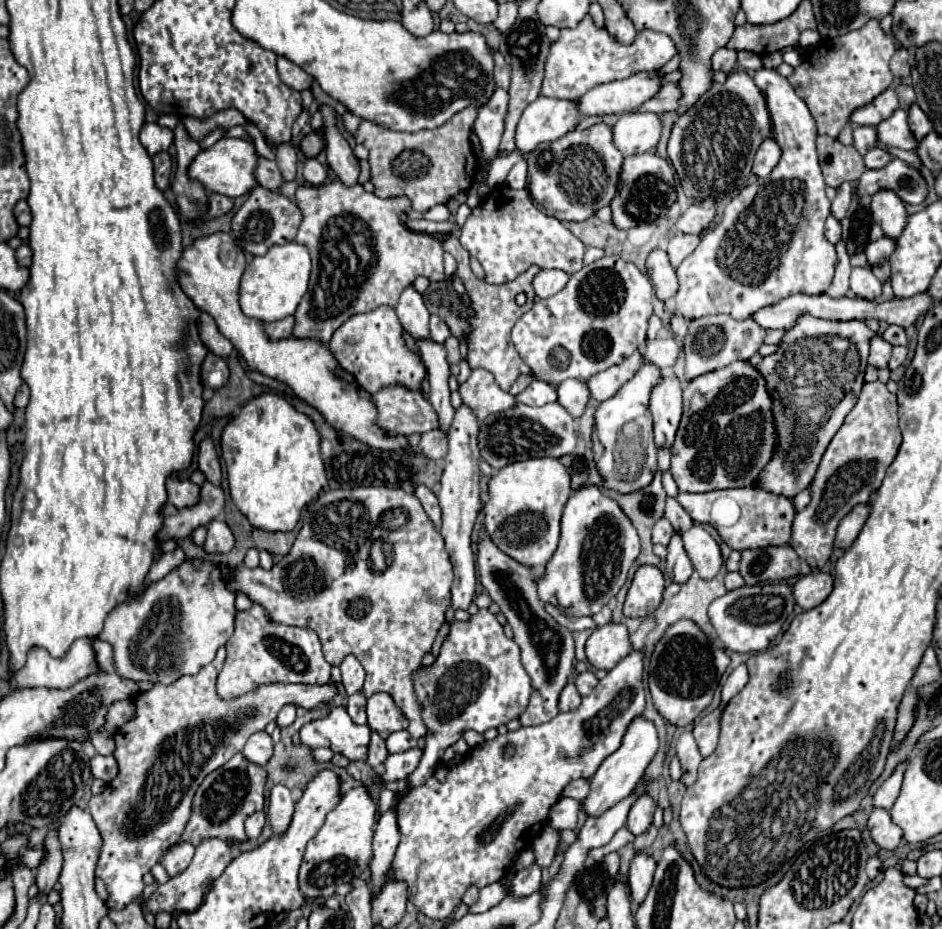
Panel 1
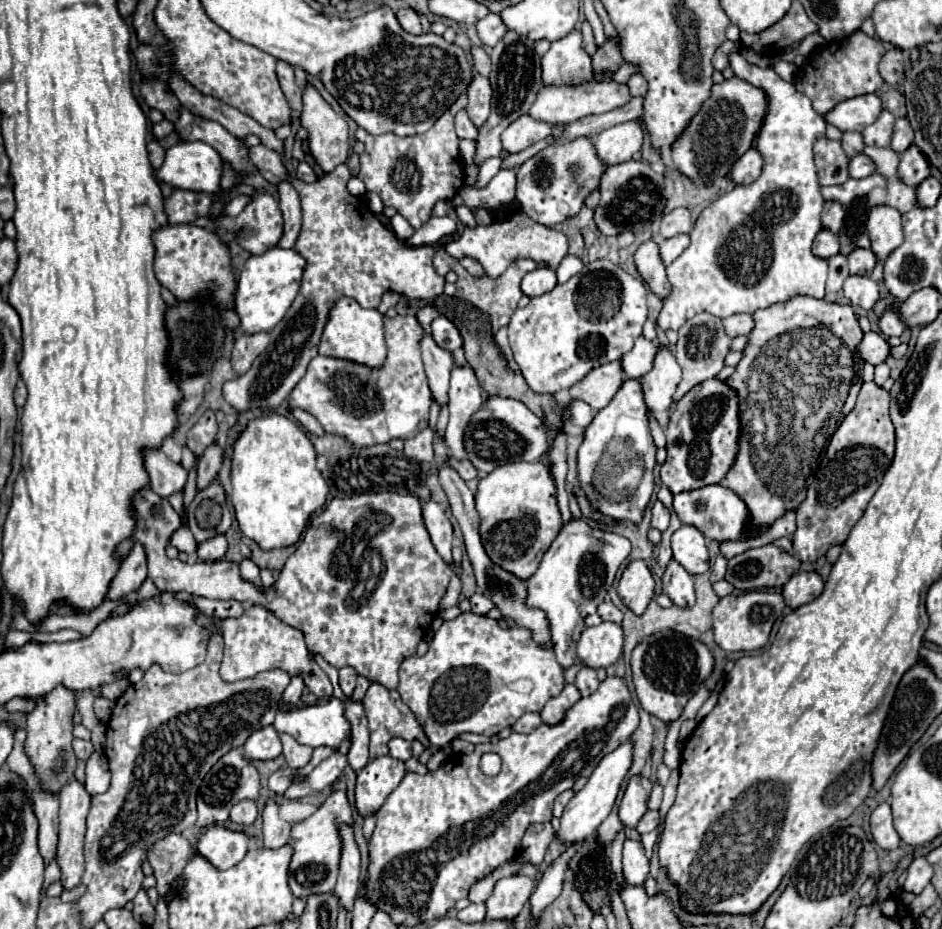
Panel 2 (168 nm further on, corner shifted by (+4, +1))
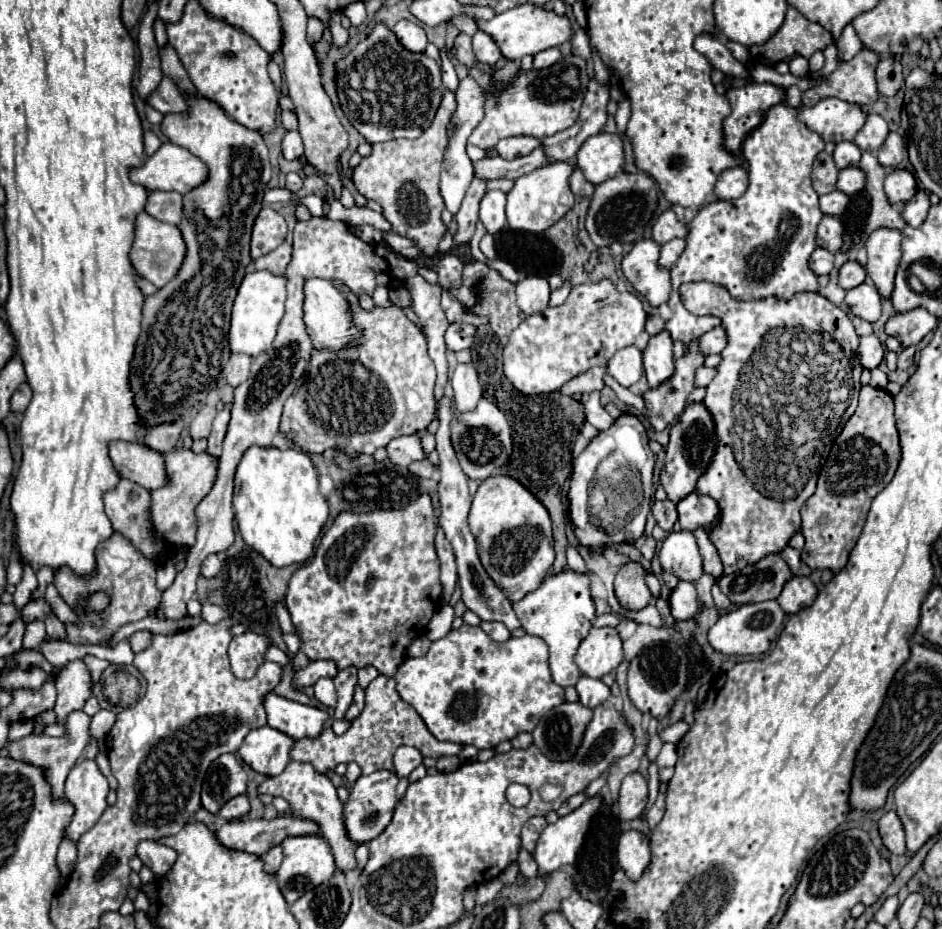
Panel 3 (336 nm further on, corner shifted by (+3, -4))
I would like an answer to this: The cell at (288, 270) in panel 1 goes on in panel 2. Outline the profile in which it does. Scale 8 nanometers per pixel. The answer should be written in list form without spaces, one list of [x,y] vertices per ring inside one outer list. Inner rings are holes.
[[[272,247],[262,255],[252,255],[238,277],[236,289],[236,313],[240,315],[240,331],[242,333],[258,333],[272,331],[286,311],[290,309],[294,297],[298,295],[298,287],[302,281],[302,271],[306,269],[306,259],[298,255],[294,249]]]

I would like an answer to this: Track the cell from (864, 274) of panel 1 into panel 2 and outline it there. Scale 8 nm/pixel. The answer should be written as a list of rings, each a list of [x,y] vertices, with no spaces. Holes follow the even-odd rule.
[[[850,275],[844,283],[844,295],[866,311],[870,311],[880,297],[878,283],[866,275]]]

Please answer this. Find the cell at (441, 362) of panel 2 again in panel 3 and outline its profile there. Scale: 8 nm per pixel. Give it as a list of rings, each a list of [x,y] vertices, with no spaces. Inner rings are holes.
[[[447,398],[439,400],[441,408],[439,408],[439,418],[441,418],[441,426],[437,430],[437,454],[439,454],[439,500],[441,500],[441,516],[439,516],[439,526],[443,528],[449,544],[453,546],[455,558],[457,558],[457,570],[459,570],[459,586],[461,586],[461,600],[465,602],[467,610],[475,612],[481,620],[485,622],[503,622],[511,632],[517,630],[521,624],[511,608],[511,602],[507,600],[505,592],[501,588],[495,586],[495,582],[487,576],[485,568],[481,566],[481,560],[477,556],[477,548],[475,548],[475,538],[469,530],[467,524],[467,514],[469,514],[469,506],[471,506],[471,494],[467,488],[467,476],[461,470],[457,456],[453,452],[451,446],[451,438],[449,438],[449,422],[453,416],[453,408],[449,404]]]

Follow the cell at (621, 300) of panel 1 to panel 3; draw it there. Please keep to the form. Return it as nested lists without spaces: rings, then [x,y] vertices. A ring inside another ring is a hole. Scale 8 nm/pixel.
[[[611,280],[575,286],[565,304],[527,316],[513,330],[503,348],[505,378],[527,396],[557,392],[573,376],[591,366],[603,366],[617,350],[635,344],[645,318],[643,300],[637,294],[619,292]]]

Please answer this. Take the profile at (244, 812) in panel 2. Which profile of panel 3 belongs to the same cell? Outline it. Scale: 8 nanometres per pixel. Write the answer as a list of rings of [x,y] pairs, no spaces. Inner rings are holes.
[[[235,796],[235,800],[229,800],[227,804],[223,804],[223,808],[219,808],[217,816],[225,818],[225,820],[235,820],[235,818],[241,818],[249,812],[249,800],[247,796]]]

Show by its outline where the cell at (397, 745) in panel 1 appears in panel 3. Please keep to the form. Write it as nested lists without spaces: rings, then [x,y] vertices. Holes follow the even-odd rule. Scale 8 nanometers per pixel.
[[[399,746],[395,752],[395,774],[399,778],[407,778],[419,764],[423,762],[423,756],[413,746]]]

